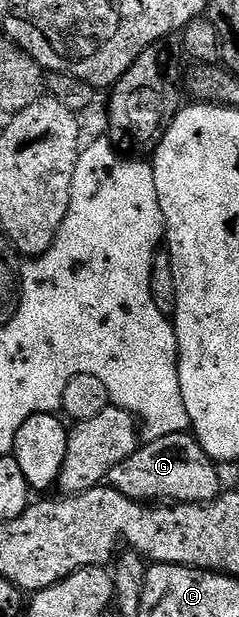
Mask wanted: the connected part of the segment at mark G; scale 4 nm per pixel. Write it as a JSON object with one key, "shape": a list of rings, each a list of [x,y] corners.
{"shape":[[[190,432],[165,435],[156,441],[147,441],[144,446],[125,462],[126,467],[118,470],[118,488],[139,499],[166,499],[189,505],[214,501],[219,496],[221,486],[216,462],[205,455]]]}

